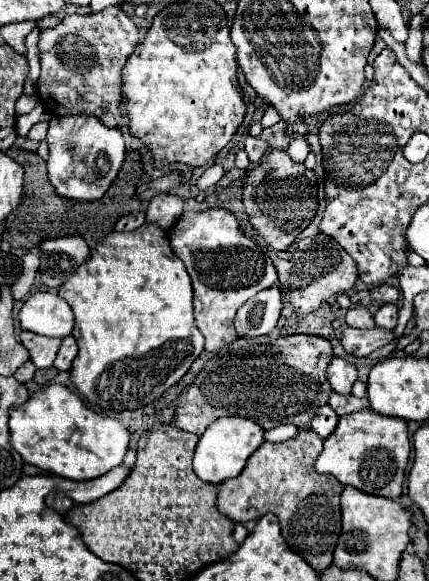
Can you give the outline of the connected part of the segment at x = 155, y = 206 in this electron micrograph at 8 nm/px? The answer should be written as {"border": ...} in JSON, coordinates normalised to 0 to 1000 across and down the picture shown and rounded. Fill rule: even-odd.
{"border":[[[371,334],[347,348],[343,382],[366,386],[375,396],[399,396],[427,368],[427,344],[408,334]]]}

